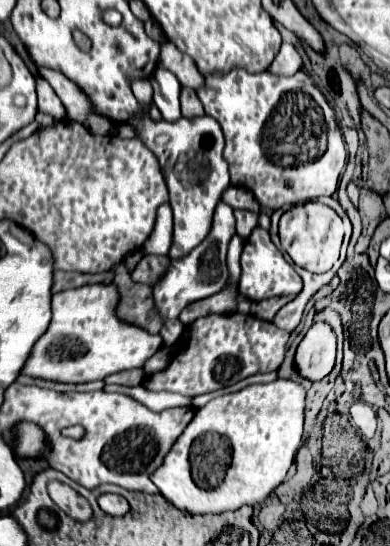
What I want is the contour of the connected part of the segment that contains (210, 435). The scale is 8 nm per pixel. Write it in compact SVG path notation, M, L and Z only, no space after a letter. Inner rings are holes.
M277 378L275 382L253 384L239 392L211 400L195 412L195 418L177 438L175 448L169 452L165 464L151 476L151 480L159 488L161 496L173 502L179 510L187 510L193 514L219 514L225 510L237 510L245 504L261 504L285 480L289 468L293 466L303 438L305 396L307 392L301 388L301 384ZM197 436L203 436L203 488L193 480L191 474L191 448Z

